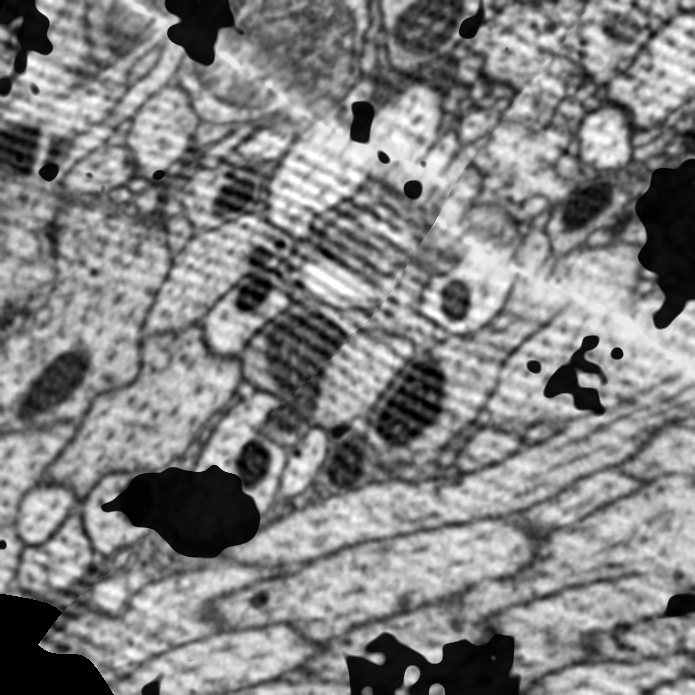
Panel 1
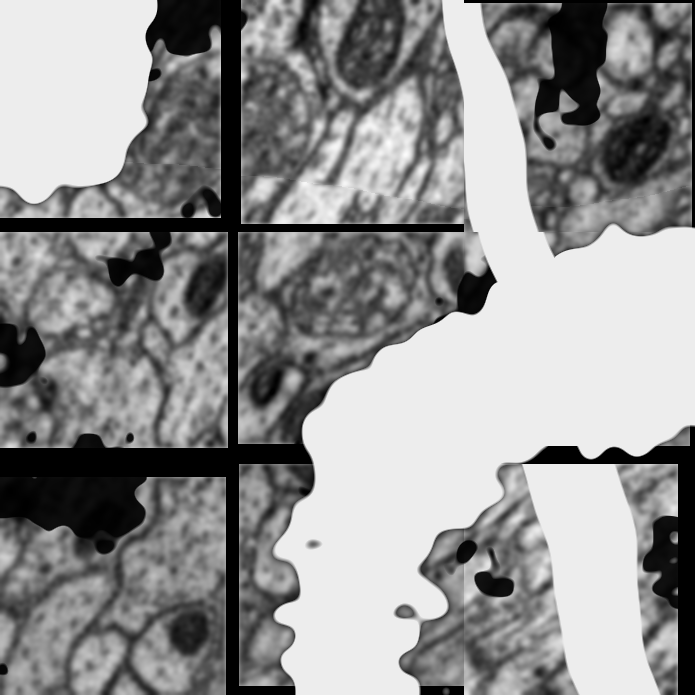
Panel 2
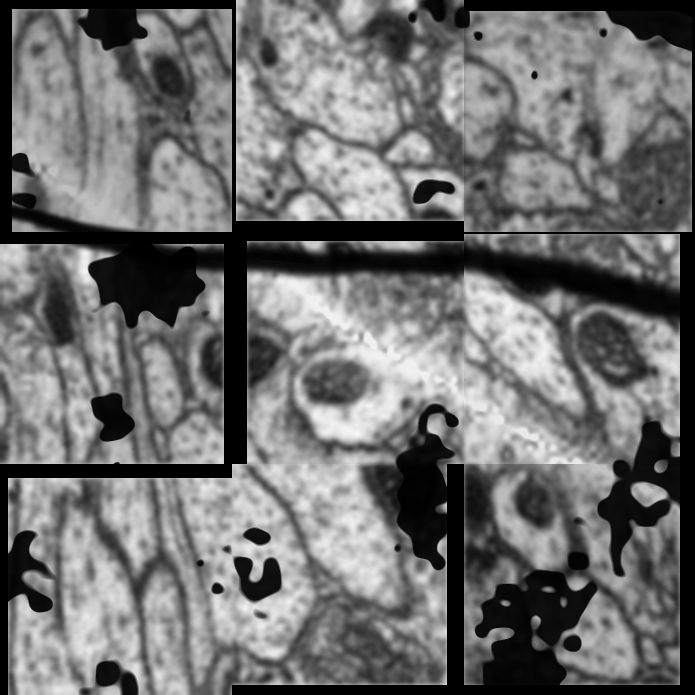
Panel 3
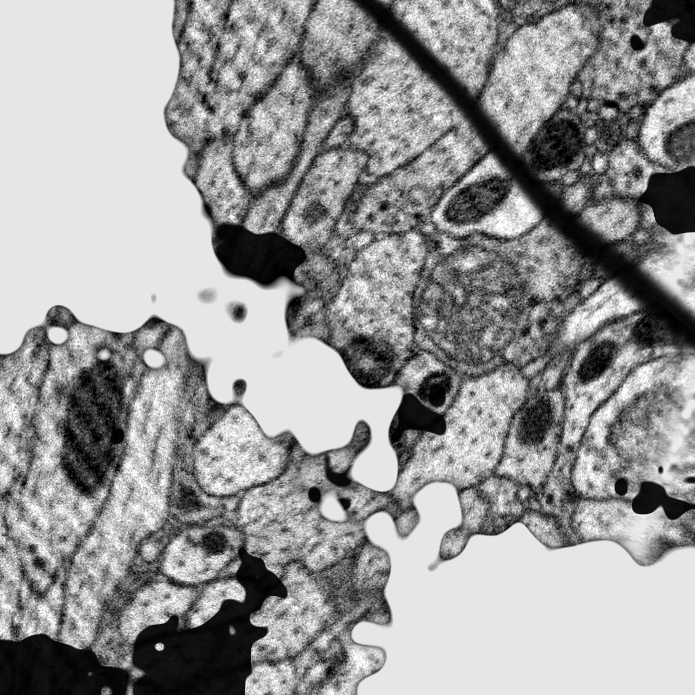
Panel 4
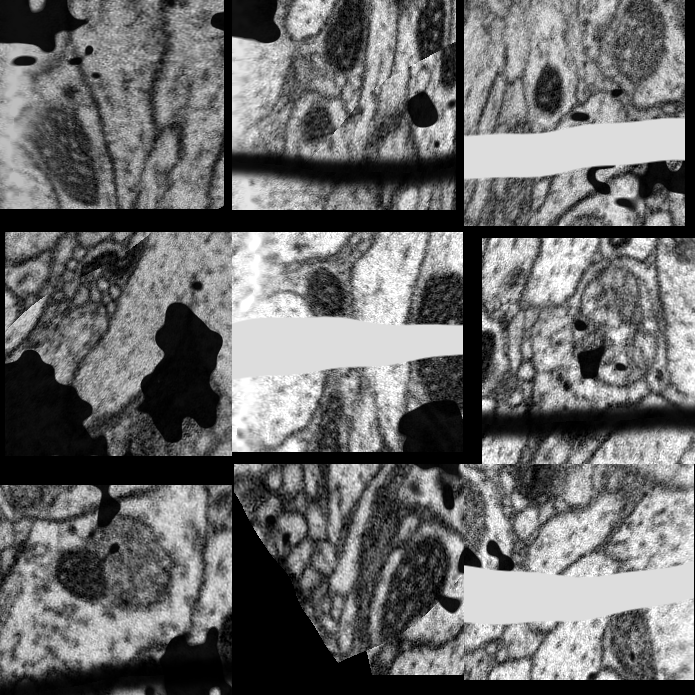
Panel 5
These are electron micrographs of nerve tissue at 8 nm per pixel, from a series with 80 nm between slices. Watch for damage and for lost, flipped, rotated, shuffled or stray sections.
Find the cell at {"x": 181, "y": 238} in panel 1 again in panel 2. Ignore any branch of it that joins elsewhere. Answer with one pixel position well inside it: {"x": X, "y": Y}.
{"x": 153, "y": 340}

